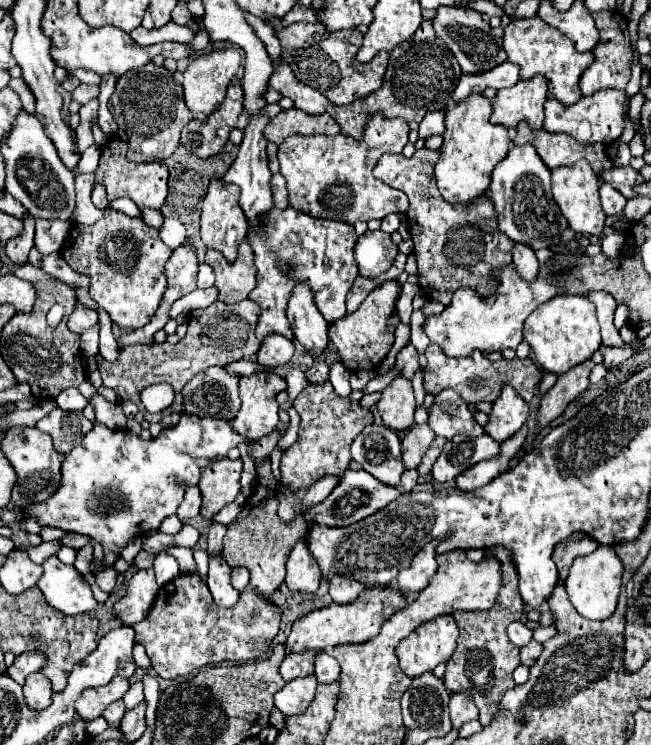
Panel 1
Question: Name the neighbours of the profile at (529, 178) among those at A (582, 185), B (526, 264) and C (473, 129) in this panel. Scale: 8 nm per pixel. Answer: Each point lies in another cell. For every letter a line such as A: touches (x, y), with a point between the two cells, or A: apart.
A: touches (555, 200)
B: touches (525, 245)
C: touches (495, 166)

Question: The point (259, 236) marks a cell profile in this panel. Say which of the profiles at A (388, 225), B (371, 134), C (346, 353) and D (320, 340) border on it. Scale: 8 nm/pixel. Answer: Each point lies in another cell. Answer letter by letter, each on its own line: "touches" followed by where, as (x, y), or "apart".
A: apart
B: touches (319, 217)
C: touches (338, 319)
D: touches (313, 303)

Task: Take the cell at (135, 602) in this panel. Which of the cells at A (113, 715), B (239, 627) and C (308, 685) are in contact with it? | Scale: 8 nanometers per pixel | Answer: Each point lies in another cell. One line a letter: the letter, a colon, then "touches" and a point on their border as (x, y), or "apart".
A: apart
B: touches (149, 610)
C: apart

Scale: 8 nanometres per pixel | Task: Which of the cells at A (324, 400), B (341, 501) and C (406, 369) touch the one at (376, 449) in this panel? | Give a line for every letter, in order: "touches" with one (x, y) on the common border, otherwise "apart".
A: touches (355, 438)
B: touches (376, 477)
C: apart

